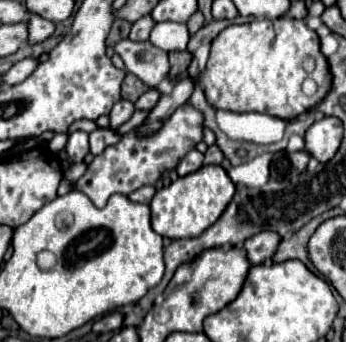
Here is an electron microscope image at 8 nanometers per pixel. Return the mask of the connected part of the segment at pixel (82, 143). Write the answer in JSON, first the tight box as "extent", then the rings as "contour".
{"extent":[67,131,89,163],"contour":[[[73,131],[67,141],[67,155],[71,163],[81,163],[83,157],[89,153],[89,137],[85,131]]]}

